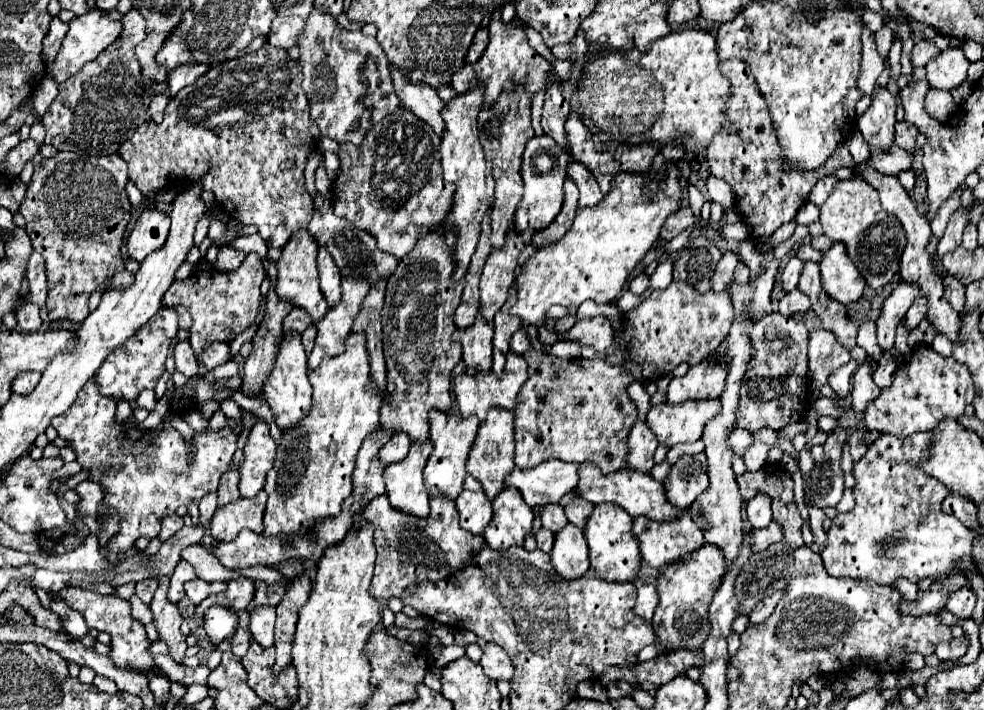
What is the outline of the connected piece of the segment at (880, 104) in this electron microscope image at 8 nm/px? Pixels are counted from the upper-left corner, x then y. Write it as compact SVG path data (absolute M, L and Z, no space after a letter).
M875 88L871 106L857 120L863 138L875 148L889 148L893 144L895 122L893 94L887 88Z

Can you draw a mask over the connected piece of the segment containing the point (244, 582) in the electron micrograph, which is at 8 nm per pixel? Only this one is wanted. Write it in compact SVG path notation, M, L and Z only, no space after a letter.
M239 578L239 580L231 580L229 582L229 588L223 592L223 594L211 594L211 598L205 598L199 606L197 606L197 610L195 610L195 620L197 622L203 622L203 612L209 608L209 606L213 606L213 604L217 604L217 606L227 606L227 608L231 608L231 610L243 610L247 604L249 604L249 600L253 598L253 592L255 592L255 588L253 588L253 580L249 580L249 578Z

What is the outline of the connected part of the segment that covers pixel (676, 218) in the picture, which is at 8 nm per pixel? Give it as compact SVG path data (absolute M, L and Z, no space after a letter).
M683 204L675 214L671 214L671 218L667 218L667 222L665 222L665 226L663 226L661 238L671 240L671 238L675 238L679 232L687 230L687 228L693 226L693 224L695 224L695 214L693 214L693 210L691 210L689 204Z

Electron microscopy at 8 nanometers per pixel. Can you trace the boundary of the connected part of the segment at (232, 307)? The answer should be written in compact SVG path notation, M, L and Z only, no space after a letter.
M247 254L241 268L233 272L197 270L187 280L175 280L171 284L171 288L163 296L163 304L185 306L191 312L193 326L189 344L195 356L203 354L203 350L211 346L211 342L231 342L253 324L253 320L259 314L259 300L261 300L259 286L263 278L265 278L265 268L261 258L257 254Z

